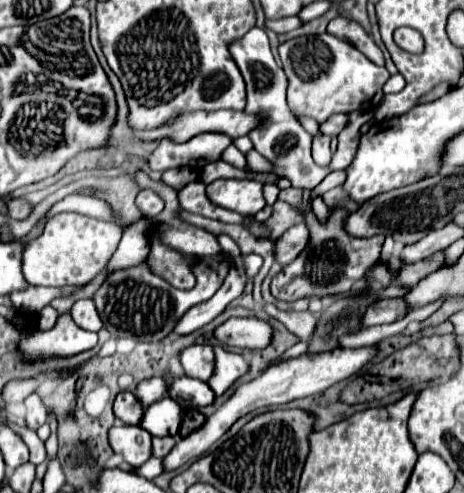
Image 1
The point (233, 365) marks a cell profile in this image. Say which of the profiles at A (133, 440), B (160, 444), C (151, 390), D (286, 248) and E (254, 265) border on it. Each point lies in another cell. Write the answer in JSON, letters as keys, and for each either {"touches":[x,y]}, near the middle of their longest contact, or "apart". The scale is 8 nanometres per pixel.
{"A":"apart","B":"apart","C":"apart","D":"apart","E":"apart"}

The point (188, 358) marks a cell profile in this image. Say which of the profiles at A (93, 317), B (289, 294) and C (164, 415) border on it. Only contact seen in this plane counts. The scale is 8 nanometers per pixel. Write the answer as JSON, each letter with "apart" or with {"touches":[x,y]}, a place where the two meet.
{"A":"apart","B":"apart","C":"apart"}

